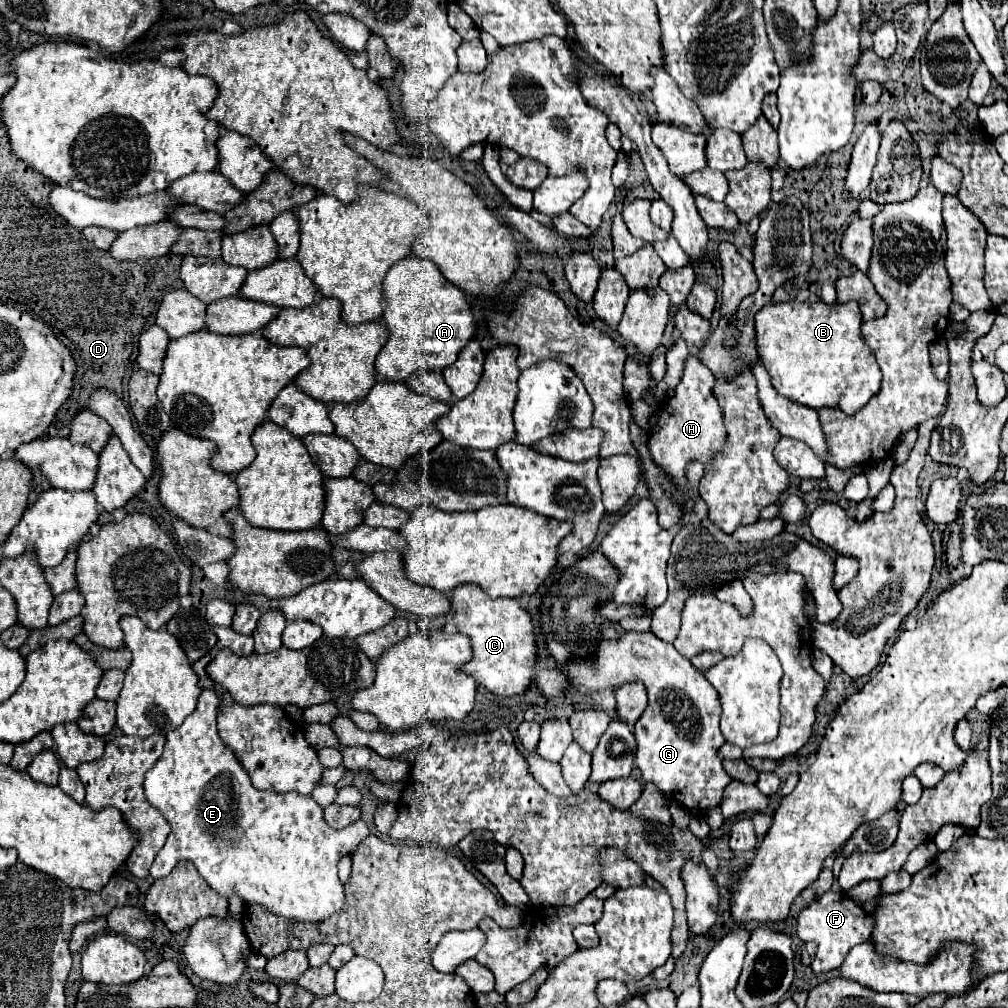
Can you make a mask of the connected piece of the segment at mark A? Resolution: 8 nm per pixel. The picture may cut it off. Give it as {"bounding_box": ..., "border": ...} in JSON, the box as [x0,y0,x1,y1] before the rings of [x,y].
{"bounding_box":[375,257,475,381],"border":[[[405,257],[397,261],[385,273],[383,297],[385,297],[383,321],[389,327],[389,339],[375,359],[375,369],[387,381],[405,381],[415,371],[441,371],[449,367],[449,363],[455,363],[459,351],[475,335],[475,319],[469,309],[469,303],[465,301],[463,291],[449,283],[449,279],[445,279],[439,267],[429,259]]]}

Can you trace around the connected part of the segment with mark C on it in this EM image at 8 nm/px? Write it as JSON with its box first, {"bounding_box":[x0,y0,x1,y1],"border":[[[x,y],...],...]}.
{"bounding_box":[449,583,535,697],"border":[[[475,583],[455,587],[449,601],[449,619],[455,623],[459,633],[471,639],[473,645],[473,657],[463,665],[461,671],[495,695],[509,697],[523,693],[533,679],[535,663],[535,637],[529,613],[519,605],[517,599],[491,599]]]}

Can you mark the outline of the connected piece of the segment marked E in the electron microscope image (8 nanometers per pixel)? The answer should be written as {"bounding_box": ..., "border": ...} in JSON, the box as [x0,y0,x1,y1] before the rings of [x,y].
{"bounding_box":[145,691,369,923],"border":[[[203,691],[195,711],[185,717],[183,725],[167,733],[161,759],[145,773],[145,799],[161,811],[171,825],[171,833],[149,869],[151,877],[163,879],[179,859],[189,859],[195,863],[207,885],[221,897],[229,899],[231,895],[237,895],[245,903],[263,905],[273,915],[291,921],[319,923],[329,919],[345,905],[345,887],[337,877],[337,863],[343,855],[351,855],[369,835],[367,823],[359,819],[345,829],[331,829],[313,797],[255,789],[237,757],[217,735],[217,705],[215,693]]]}

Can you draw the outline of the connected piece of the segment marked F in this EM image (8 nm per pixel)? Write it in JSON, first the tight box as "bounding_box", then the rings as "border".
{"bounding_box":[797,891,873,973],"border":[[[827,891],[823,897],[815,899],[811,905],[801,909],[797,921],[799,921],[799,927],[797,927],[799,937],[803,941],[817,941],[817,951],[811,961],[811,969],[815,973],[837,969],[843,963],[843,957],[849,953],[849,949],[869,941],[873,931],[871,915],[865,913],[859,905],[855,905],[841,891]]]}

